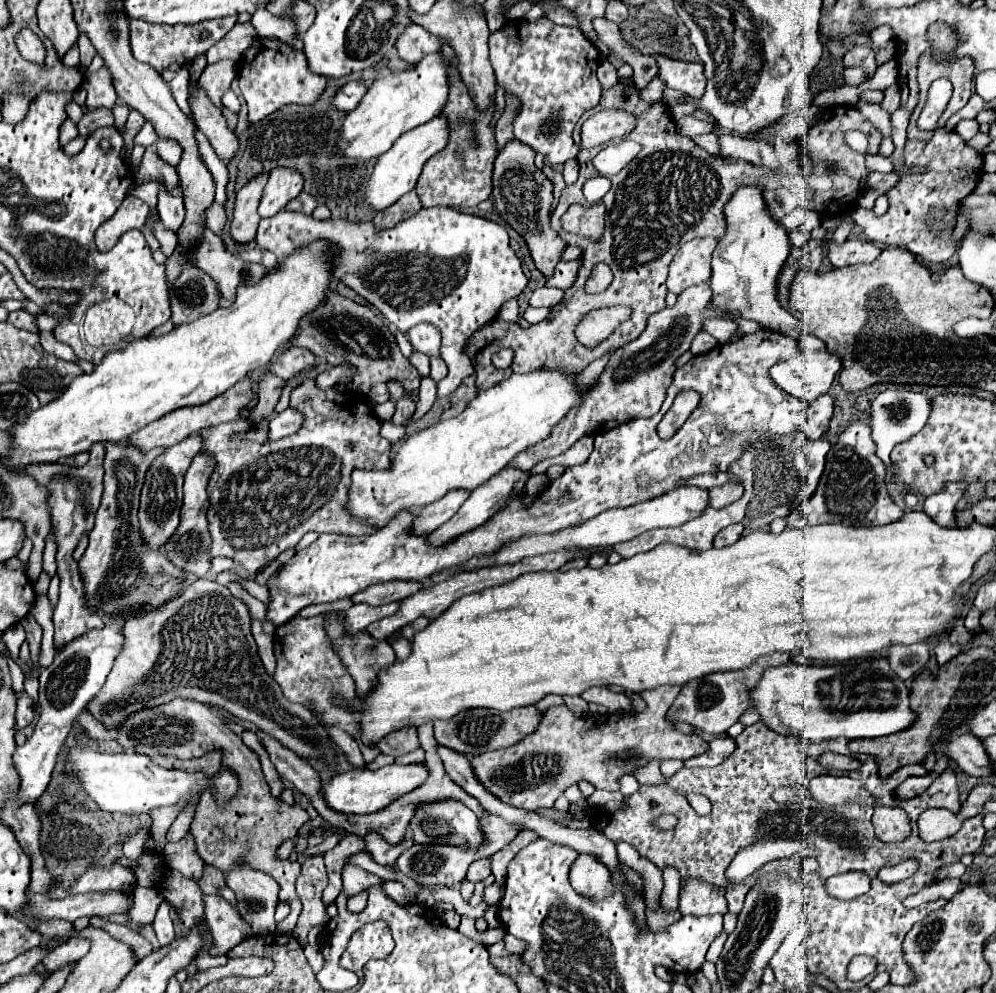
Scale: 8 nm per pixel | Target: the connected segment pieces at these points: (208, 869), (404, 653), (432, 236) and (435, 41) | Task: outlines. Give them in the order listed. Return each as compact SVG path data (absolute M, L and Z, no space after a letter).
M204 865L202 877L196 881L196 885L204 891L204 895L219 893L223 899L234 903L234 893L224 883L224 873L216 869L214 865Z
M394 635L392 637L394 641L390 643L392 645L392 649L394 649L394 653L396 653L396 657L398 659L406 659L408 655L410 655L410 641L404 637L404 639L400 639L398 635Z
M450 207L422 209L392 229L376 229L372 221L316 221L304 213L280 211L260 221L254 241L258 249L272 251L278 259L286 259L298 247L306 247L318 239L336 245L332 279L354 289L378 307L400 333L406 333L418 323L434 323L440 329L440 353L450 373L438 383L438 397L454 393L458 385L474 373L472 361L464 355L466 339L480 325L492 321L500 307L508 299L518 297L528 285L520 261L510 249L506 229Z
M408 23L406 29L396 39L396 51L398 51L400 59L404 59L408 63L416 63L424 55L440 53L442 45L446 45L446 43L448 41L444 37L432 35L424 27Z

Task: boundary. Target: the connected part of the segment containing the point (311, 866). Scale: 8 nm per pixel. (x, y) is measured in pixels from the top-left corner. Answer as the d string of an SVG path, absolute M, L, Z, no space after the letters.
M322 855L308 857L302 863L302 873L296 879L296 893L302 901L302 913L292 931L302 947L308 943L306 941L308 931L312 927L322 927L328 921L326 907L322 903L322 891L326 885L328 885L328 877L324 867L324 857Z

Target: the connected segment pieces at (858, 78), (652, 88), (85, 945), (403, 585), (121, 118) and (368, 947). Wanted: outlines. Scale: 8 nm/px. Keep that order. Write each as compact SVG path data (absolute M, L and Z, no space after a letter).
M860 67L856 68L846 68L843 71L843 76L845 79L846 85L849 86L859 86L865 81L864 72Z
M654 79L648 87L642 89L642 99L646 99L648 103L654 103L654 101L662 101L662 91L664 91L666 83L662 79Z
M72 937L68 941L64 941L62 945L58 945L52 953L48 953L42 963L48 967L48 971L58 971L66 965L72 965L76 961L80 961L90 949L90 939L80 939L80 937Z
M390 581L390 583L378 583L374 587L368 587L366 591L360 591L352 595L352 603L368 603L372 607L386 605L392 601L402 601L414 593L418 593L422 587L416 581Z
M118 103L118 105L112 109L112 115L114 115L114 127L120 129L120 127L126 123L126 119L128 119L128 107L122 105L122 103Z
M374 921L360 927L340 959L340 965L362 977L362 967L370 959L386 959L394 949L390 927L384 921Z

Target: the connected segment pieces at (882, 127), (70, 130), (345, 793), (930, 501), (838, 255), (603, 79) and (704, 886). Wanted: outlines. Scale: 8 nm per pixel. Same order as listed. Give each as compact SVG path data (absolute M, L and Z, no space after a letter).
M860 99L855 107L859 109L864 116L867 115L866 117L878 127L878 131L880 131L884 137L890 135L890 115L886 115L886 111L884 111L879 104L868 103L868 101Z
M66 119L66 121L64 121L64 125L62 125L62 129L60 129L60 145L66 145L66 143L68 143L68 141L72 141L76 135L78 135L76 123L74 123L74 121L70 121L70 119Z
M394 763L394 765L386 765L382 769L376 769L376 771L370 771L370 769L354 771L352 769L346 773L338 773L322 789L322 795L324 795L326 805L338 813L366 815L366 813L380 811L382 807L386 807L386 803L392 803L394 799L398 799L398 795L414 791L424 781L426 781L426 767L424 765L398 765L398 763Z
M948 483L944 485L944 491L940 489L938 493L930 495L924 501L924 511L942 527L958 527L956 517L954 517L954 507L962 499L966 485L962 483Z
M852 239L844 245L836 245L834 241L828 241L828 259L834 267L848 267L858 263L868 263L868 259L876 259L878 245L864 241L864 239Z
M608 59L600 61L600 65L596 69L596 75L598 75L598 81L602 83L602 89L610 89L610 87L614 87L614 83L618 83L616 67Z
M686 879L686 885L680 889L680 911L682 915L724 915L728 905L722 889L702 879Z

